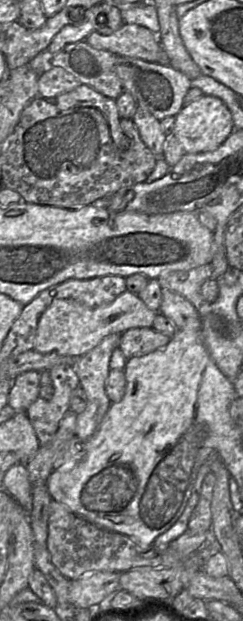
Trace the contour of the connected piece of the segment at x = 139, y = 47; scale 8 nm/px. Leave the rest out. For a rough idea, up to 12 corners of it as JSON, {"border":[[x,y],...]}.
{"border":[[123,24],[84,41],[117,56],[167,63],[158,34]]}

